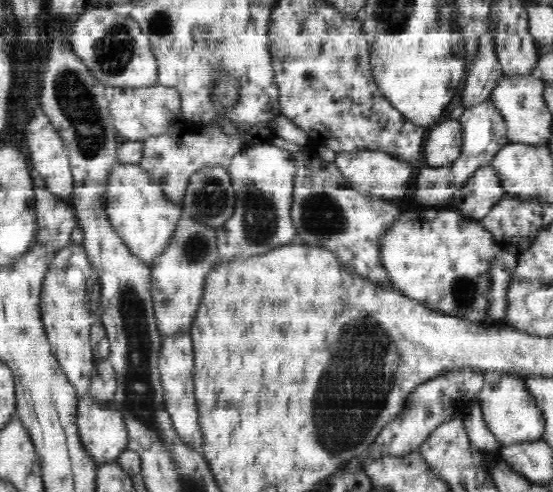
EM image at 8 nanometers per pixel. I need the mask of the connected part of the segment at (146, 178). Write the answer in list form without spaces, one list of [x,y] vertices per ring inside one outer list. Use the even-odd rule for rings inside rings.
[[[115,161],[106,182],[103,207],[112,226],[119,232],[128,248],[141,261],[152,265],[154,258],[170,242],[182,209],[169,201],[160,185],[152,180],[151,174],[139,164]]]

